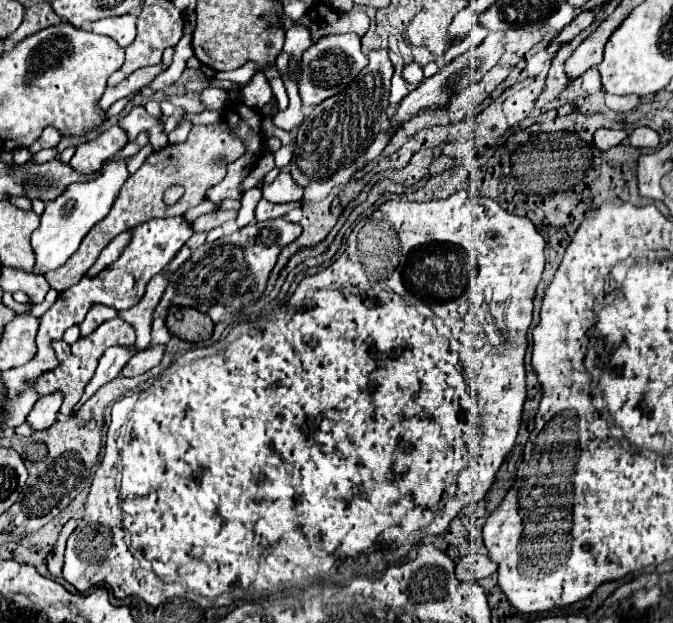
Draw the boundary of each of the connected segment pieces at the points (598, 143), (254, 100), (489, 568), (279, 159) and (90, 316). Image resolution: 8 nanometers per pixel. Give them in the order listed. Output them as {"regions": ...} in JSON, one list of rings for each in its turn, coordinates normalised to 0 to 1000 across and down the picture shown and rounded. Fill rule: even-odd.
{"regions":[[[[890,207],[881,217],[881,236],[890,242],[902,242],[902,239],[920,233],[929,220],[932,220],[932,213],[923,207]]],[[[382,116],[360,144],[361,164],[376,175],[388,177],[403,165],[406,148],[394,119]]],[[[703,888],[682,900],[679,907],[679,929],[682,933],[712,933],[738,917],[738,904],[727,897],[721,888]]],[[[432,220],[432,230],[429,233],[418,233],[412,242],[409,242],[409,265],[415,271],[426,268],[429,258],[432,258],[432,242],[435,242],[435,220]]],[[[144,490],[144,493],[138,493],[138,496],[129,502],[126,515],[117,522],[120,541],[135,538],[150,518],[156,518],[156,515],[162,515],[162,512],[171,512],[174,506],[177,506],[177,502],[174,502],[171,496],[162,496],[162,493],[156,493],[156,490]]]]}

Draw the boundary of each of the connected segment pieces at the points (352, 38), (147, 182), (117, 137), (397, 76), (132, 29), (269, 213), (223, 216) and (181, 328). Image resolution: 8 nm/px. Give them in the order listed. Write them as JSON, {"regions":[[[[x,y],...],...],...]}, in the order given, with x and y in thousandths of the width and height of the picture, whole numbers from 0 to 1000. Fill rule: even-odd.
{"regions":[[[[525,53],[516,56],[489,56],[474,63],[474,69],[462,72],[450,85],[450,104],[444,117],[444,152],[453,172],[468,172],[486,156],[510,146],[545,104],[545,91],[536,85],[536,63]]],[[[325,194],[325,197],[316,197],[316,201],[290,201],[284,210],[290,210],[290,217],[281,213],[275,230],[248,233],[248,236],[224,246],[212,258],[207,274],[186,291],[186,297],[180,300],[180,307],[177,307],[177,313],[174,313],[162,345],[150,358],[144,358],[144,364],[138,364],[132,371],[132,377],[126,380],[126,390],[120,390],[114,406],[94,429],[67,438],[67,448],[73,451],[73,457],[79,464],[85,464],[91,470],[100,461],[117,454],[117,448],[129,438],[129,432],[147,413],[150,400],[171,377],[177,377],[183,371],[195,371],[198,364],[204,364],[204,361],[210,361],[210,358],[215,358],[215,355],[221,355],[227,348],[245,348],[245,345],[269,348],[278,335],[284,335],[284,332],[296,329],[299,323],[305,323],[308,303],[319,300],[334,284],[337,273],[333,262],[346,262],[349,255],[355,255],[364,246],[364,233],[358,230],[358,223],[352,223],[352,217],[346,217],[346,210],[340,210],[340,204],[334,204],[334,194]],[[324,255],[330,255],[331,262],[324,263]],[[254,297],[272,297],[275,300],[275,313],[266,319],[266,326],[260,326],[251,335],[242,326],[242,310]]],[[[171,201],[159,207],[153,217],[147,217],[141,226],[117,233],[103,262],[117,278],[141,278],[150,271],[153,258],[159,258],[186,233],[189,233],[189,217],[177,201]]],[[[587,108],[584,127],[581,127],[581,152],[578,152],[578,172],[590,172],[590,165],[608,149],[605,133],[596,127],[596,114],[599,108]]],[[[201,24],[147,30],[144,37],[135,37],[132,50],[147,53],[147,56],[159,56],[159,59],[171,63],[171,66],[177,69],[177,75],[189,75],[192,69],[198,69],[198,63],[201,63],[201,56],[204,56],[201,30],[204,30]]],[[[388,319],[379,332],[379,352],[382,355],[394,355],[394,352],[409,352],[409,348],[421,348],[426,339],[438,335],[438,326],[423,326],[423,329],[409,329],[400,326],[394,319]]],[[[325,335],[325,339],[316,339],[316,342],[308,342],[308,345],[293,348],[293,355],[287,358],[287,368],[290,368],[293,374],[296,374],[296,371],[314,371],[314,368],[319,368],[319,364],[328,364],[334,355],[349,352],[349,348],[352,348],[349,339],[331,339],[331,335]]],[[[254,493],[248,502],[248,525],[254,538],[272,547],[305,547],[316,538],[316,515],[308,502],[281,493]]]]}

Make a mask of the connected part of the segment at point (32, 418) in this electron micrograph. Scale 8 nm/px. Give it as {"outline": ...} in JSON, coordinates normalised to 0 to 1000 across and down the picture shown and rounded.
{"outline":[[[91,631],[58,637],[58,644],[49,650],[46,663],[40,666],[40,679],[46,682],[46,689],[49,692],[73,689],[85,676],[85,663],[88,663],[91,647],[94,647],[94,634]]]}

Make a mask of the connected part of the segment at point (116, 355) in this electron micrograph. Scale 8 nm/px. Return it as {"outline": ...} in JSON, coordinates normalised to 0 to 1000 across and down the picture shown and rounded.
{"outline":[[[165,557],[165,560],[159,560],[156,570],[147,579],[147,589],[144,589],[138,608],[129,615],[129,621],[123,628],[123,637],[117,640],[114,653],[108,653],[105,666],[111,666],[111,660],[126,647],[126,640],[132,640],[138,631],[144,631],[156,615],[168,612],[180,599],[186,583],[198,573],[198,567],[201,567],[201,557],[195,557],[195,560],[192,557]]]}

